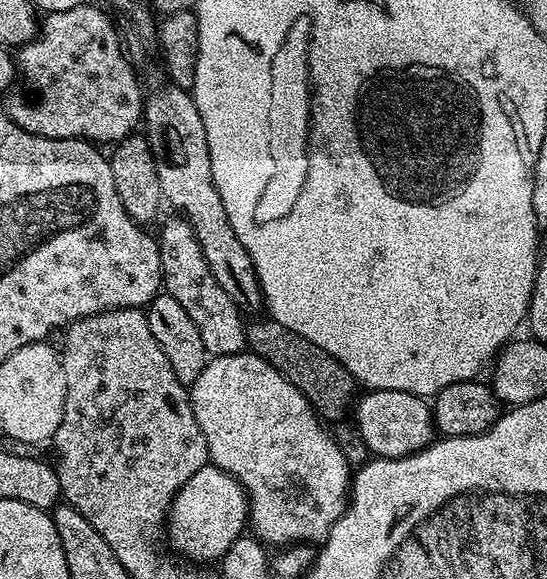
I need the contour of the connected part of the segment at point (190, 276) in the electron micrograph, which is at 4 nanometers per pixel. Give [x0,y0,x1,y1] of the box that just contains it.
[157,216,246,355]

